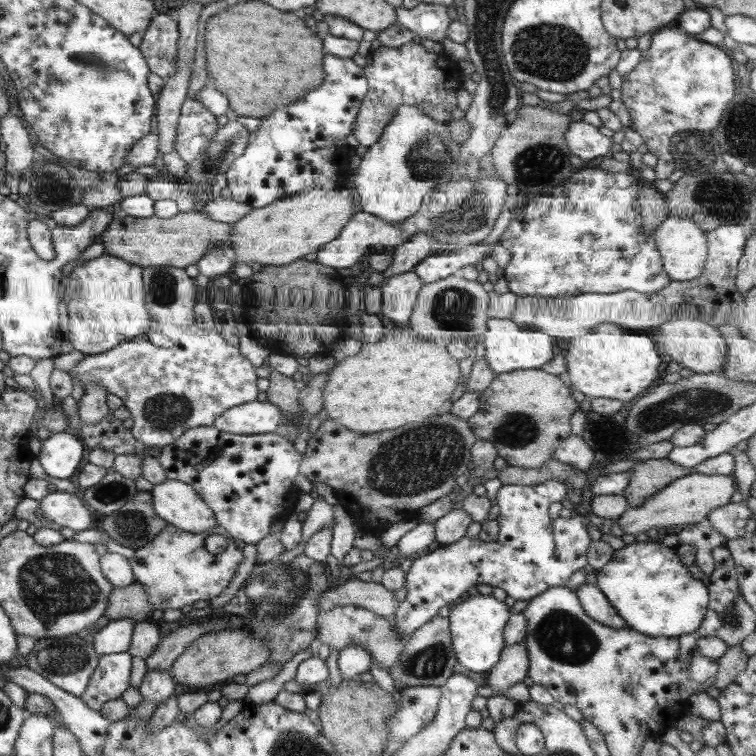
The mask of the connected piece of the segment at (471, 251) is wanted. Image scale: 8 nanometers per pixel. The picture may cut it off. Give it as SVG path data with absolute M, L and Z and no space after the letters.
M481 242L478 245L465 245L460 250L448 248L423 258L412 272L418 274L422 284L439 281L456 275L463 266L474 265L477 261L481 262L483 258L489 257L491 248L493 245L487 248Z

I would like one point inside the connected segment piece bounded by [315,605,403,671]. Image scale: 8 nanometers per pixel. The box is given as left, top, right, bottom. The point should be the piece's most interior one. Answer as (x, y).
(345, 625)

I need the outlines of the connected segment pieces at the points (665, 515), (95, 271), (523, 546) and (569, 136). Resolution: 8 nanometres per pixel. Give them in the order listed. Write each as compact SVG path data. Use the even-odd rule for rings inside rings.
M689 473L667 484L655 495L651 495L642 505L627 507L615 521L615 531L620 534L643 534L649 528L656 528L661 532L671 531L673 526L687 526L701 522L714 508L722 507L729 502L731 494L735 492L732 475L719 474L707 476L699 473Z
M103 253L68 274L71 300L66 304L68 314L67 340L77 352L94 355L143 335L149 326L149 316L143 306L141 267L122 258Z
M546 480L536 485L502 484L496 492L499 515L495 520L499 523L499 544L509 544L519 550L539 550L545 556L553 554L551 540L551 520L547 516L547 506L551 502L560 502L565 496L565 484L558 480Z
M582 120L572 123L566 132L566 144L570 152L581 161L589 161L591 158L603 157L607 154L611 140L601 136L597 127L589 126Z

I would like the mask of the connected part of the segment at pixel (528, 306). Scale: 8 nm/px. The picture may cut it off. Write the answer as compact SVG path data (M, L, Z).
M737 223L720 225L705 233L708 241L706 268L698 279L691 281L670 281L661 290L650 293L640 293L636 290L623 289L622 291L615 291L609 294L588 292L575 296L517 296L510 320L515 320L515 324L523 324L524 327L531 326L538 328L539 332L546 332L547 336L555 336L555 338L568 340L571 337L585 334L588 330L593 330L593 328L606 323L623 326L623 328L633 328L633 331L639 331L639 328L647 328L648 332L649 328L655 328L659 323L671 320L676 315L672 311L674 306L691 303L703 312L703 316L709 325L715 326L718 329L726 329L730 325L736 325L737 308L744 301L744 296L736 289L735 278L737 275L737 264L748 236Z

